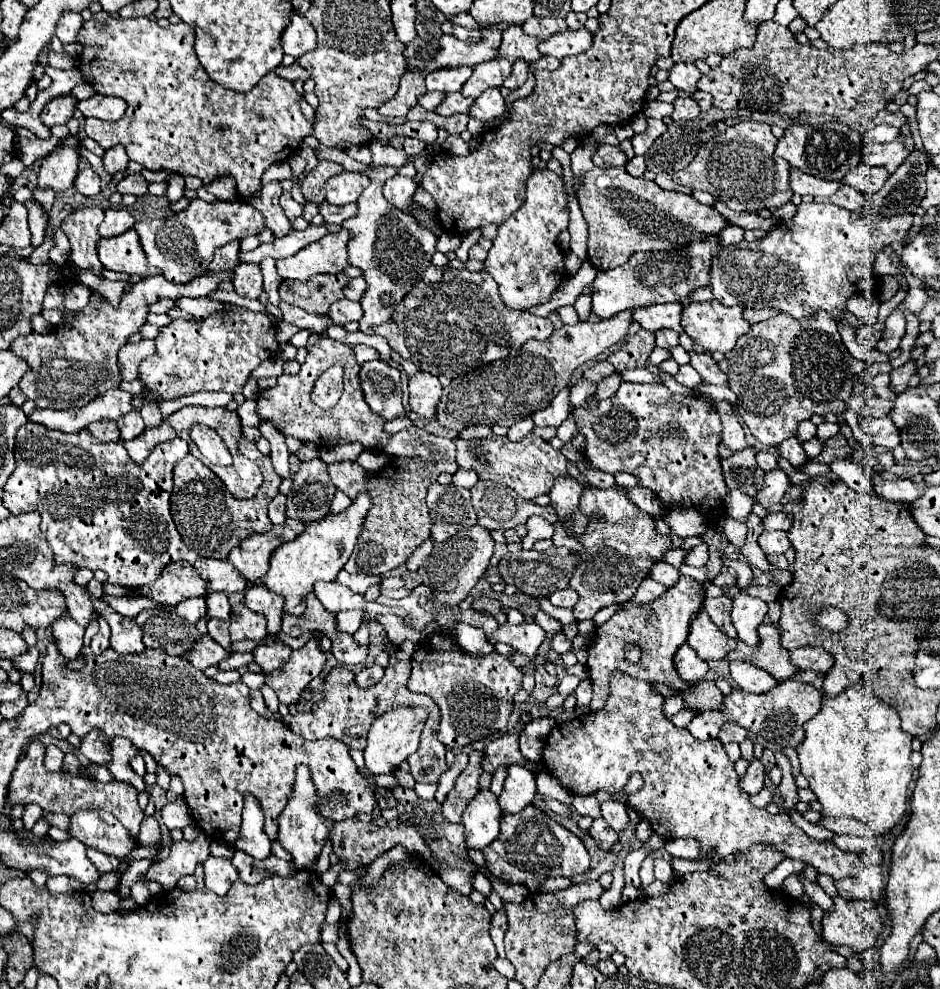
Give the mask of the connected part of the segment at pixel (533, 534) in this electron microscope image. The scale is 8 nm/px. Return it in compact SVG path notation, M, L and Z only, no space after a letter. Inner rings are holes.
M536 515L530 517L526 525L528 525L528 535L522 537L522 549L532 549L534 541L552 539L552 535L554 535L554 525L550 525L542 517L536 517Z

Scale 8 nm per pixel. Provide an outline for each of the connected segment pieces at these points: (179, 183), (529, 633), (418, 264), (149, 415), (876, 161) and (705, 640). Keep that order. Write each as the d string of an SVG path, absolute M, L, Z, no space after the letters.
M170 173L166 179L166 197L168 201L178 201L184 195L184 177L180 173Z
M506 623L506 625L500 625L490 637L486 637L486 641L492 645L506 643L528 657L536 657L536 651L544 641L544 637L546 637L544 629L536 623L522 623L522 625Z
M370 165L364 171L364 175L368 175L370 185L358 197L356 217L344 221L342 227L350 231L350 261L352 265L364 269L364 279L370 285L364 293L364 299L360 301L364 309L364 317L360 319L360 331L366 335L374 335L372 327L386 323L392 317L398 303L404 299L404 295L414 287L414 283L420 281L424 269L430 265L430 259L436 251L434 247L438 237L432 231L422 229L416 221L412 221L412 217L388 205L388 201L384 199L382 185L386 183L386 179L398 175L398 169L388 165Z
M146 401L140 409L140 415L142 415L146 427L154 427L154 425L162 423L162 413L160 413L160 407L156 401Z
M898 135L892 143L876 143L874 139L866 137L864 141L864 163L884 167L888 173L894 173L906 159L910 151L904 145L904 137Z
M700 611L690 625L688 645L702 661L714 661L724 659L736 647L736 639L728 639L728 635L710 621L706 611Z

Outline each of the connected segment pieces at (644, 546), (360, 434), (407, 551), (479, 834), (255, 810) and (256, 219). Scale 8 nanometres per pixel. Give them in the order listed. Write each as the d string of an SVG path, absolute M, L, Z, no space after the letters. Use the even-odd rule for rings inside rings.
M622 487L612 489L586 489L580 499L582 509L588 515L588 527L576 539L582 541L584 549L580 551L580 565L572 575L570 587L578 591L580 599L574 605L572 613L576 621L592 619L600 609L626 603L634 597L638 585L650 571L650 567L668 551L670 539L654 531L654 519L640 511L628 497ZM592 513L604 513L604 519L594 519Z
M322 337L320 341L316 341L314 347L308 349L308 359L296 375L280 375L276 387L260 391L258 415L262 421L274 423L284 435L294 435L302 443L316 443L318 447L334 447L360 441L366 445L366 449L378 449L388 441L388 433L384 433L382 429L386 423L384 417L372 413L372 409L368 409L368 403L364 401L364 391L360 389L360 363L356 361L352 347L328 337ZM332 365L346 367L346 383L336 407L324 411L312 403L310 391L314 387L314 381Z
M392 457L390 463L380 471L380 475L366 479L362 477L362 473L366 471L354 461L340 461L328 465L328 473L336 489L345 493L352 502L364 489L372 499L372 507L364 517L356 549L352 551L344 569L348 573L380 575L402 565L414 553L414 549L430 537L432 519L428 515L428 507L424 501L428 487L436 481L440 473L444 471L454 473L456 469L458 467L454 461L432 463L432 461L416 461L416 457Z
M490 791L478 793L462 815L466 847L482 851L500 833L500 805Z
M246 793L242 829L240 829L240 837L236 839L234 847L238 851L244 851L250 857L266 859L270 855L270 839L266 837L262 823L264 823L264 815L262 815L262 809L256 797L252 797L252 793Z
M194 197L188 209L172 213L166 219L138 221L134 229L140 237L140 245L148 257L148 263L160 269L160 273L170 283L188 283L194 277L200 277L202 273L208 271L214 249L234 239L240 241L248 235L258 235L262 229L266 229L266 223L262 213L258 209L252 209L252 205L248 205L242 199L236 201L216 199L212 203L206 203Z

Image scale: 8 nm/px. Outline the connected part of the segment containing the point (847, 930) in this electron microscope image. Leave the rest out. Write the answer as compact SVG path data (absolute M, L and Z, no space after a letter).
M834 897L834 909L822 919L824 941L848 945L862 953L876 945L876 905L872 901L846 901Z

